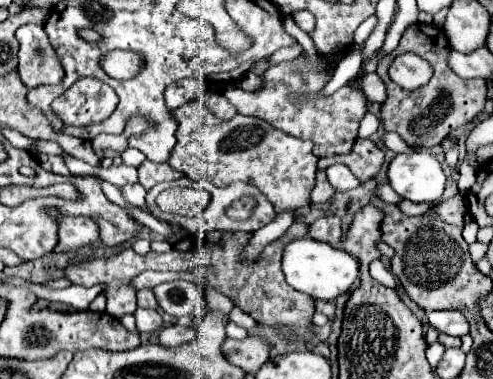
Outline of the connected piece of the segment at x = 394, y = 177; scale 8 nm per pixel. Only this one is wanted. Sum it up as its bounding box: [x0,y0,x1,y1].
[387,150,447,202]

